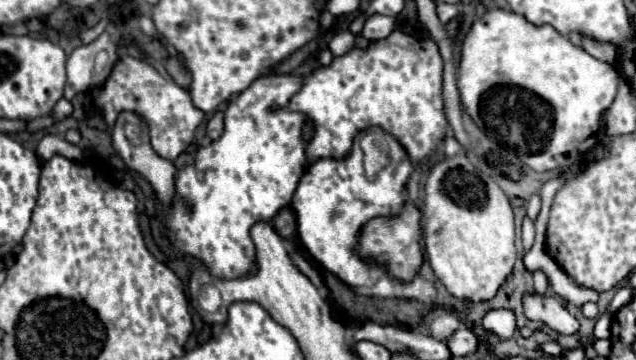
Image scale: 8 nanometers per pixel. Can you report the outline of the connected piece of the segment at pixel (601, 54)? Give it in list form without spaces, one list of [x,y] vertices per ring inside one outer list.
[[[583,38],[583,50],[587,50],[587,54],[591,54],[593,58],[597,58],[601,62],[615,64],[615,48],[611,48],[609,44],[599,44],[597,40]]]

